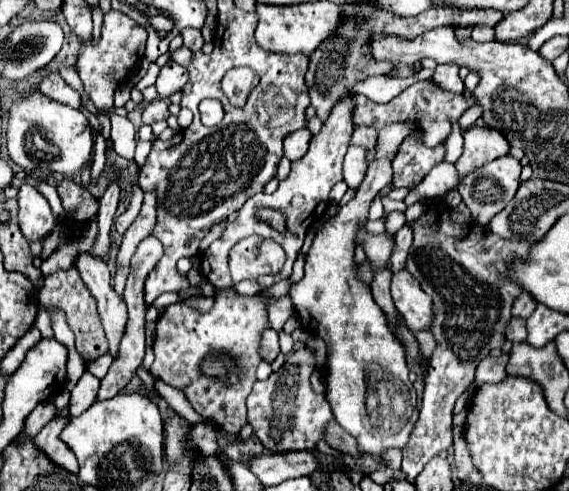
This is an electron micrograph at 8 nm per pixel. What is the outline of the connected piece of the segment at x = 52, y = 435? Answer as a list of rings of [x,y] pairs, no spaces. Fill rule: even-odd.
[[[56,417],[34,439],[38,439],[38,449],[42,449],[42,453],[46,453],[46,457],[50,457],[50,461],[54,461],[60,469],[66,469],[68,473],[78,475],[78,461],[76,461],[74,453],[58,439],[58,435],[66,427],[66,423],[68,423],[68,419]]]

